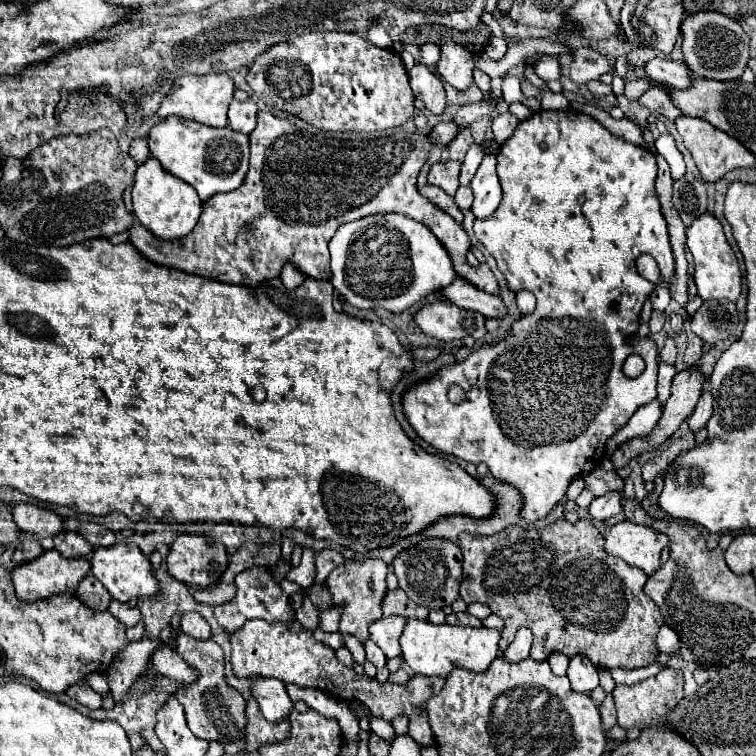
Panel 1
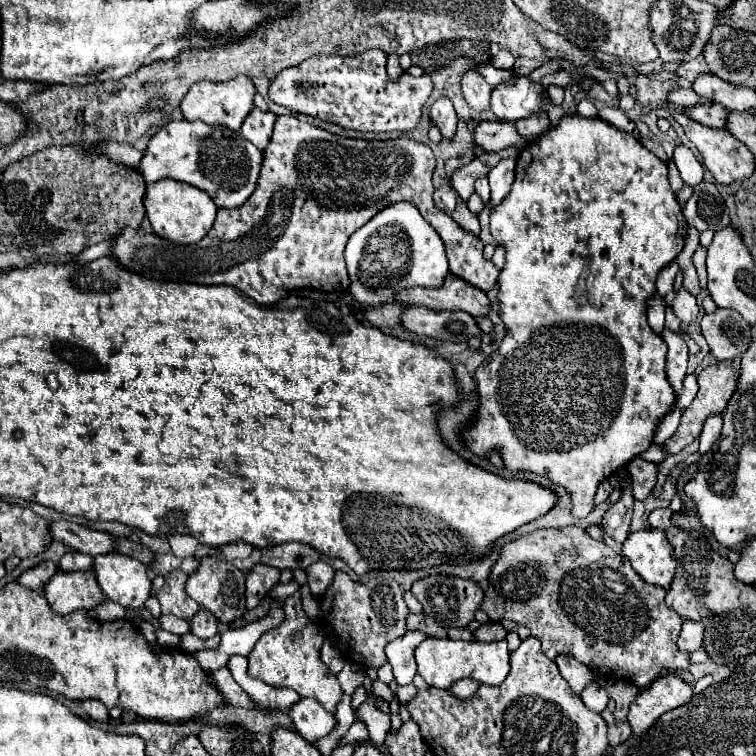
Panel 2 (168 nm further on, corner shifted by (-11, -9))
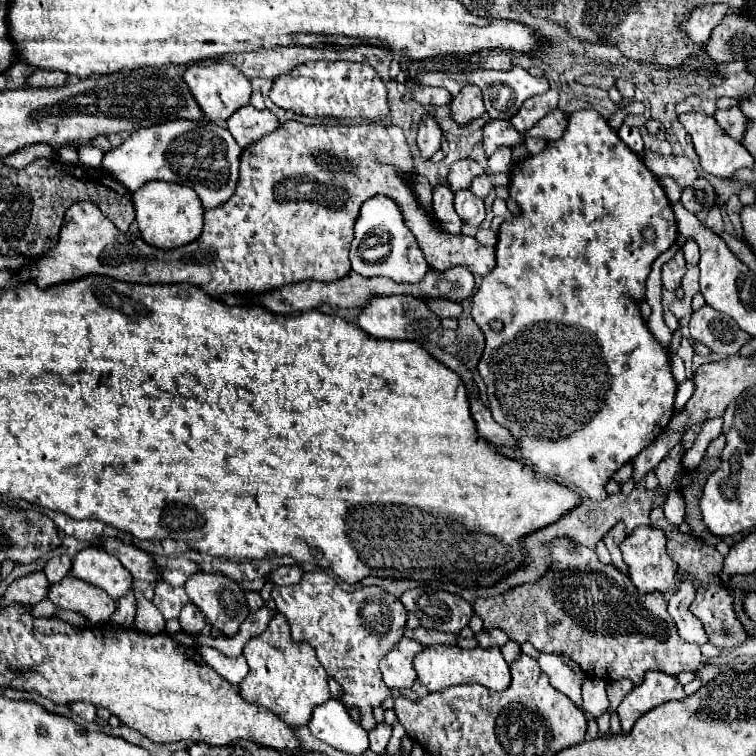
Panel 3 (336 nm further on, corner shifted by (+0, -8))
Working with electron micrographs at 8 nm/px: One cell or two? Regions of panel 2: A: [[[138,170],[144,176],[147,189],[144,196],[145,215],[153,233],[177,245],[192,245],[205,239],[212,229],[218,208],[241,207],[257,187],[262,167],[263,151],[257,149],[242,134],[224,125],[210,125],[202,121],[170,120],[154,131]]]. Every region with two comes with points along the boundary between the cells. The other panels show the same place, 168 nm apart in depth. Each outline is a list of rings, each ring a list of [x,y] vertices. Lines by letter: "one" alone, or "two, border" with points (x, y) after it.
A: two, border (147, 184), (164, 177), (191, 184), (203, 190), (217, 208)

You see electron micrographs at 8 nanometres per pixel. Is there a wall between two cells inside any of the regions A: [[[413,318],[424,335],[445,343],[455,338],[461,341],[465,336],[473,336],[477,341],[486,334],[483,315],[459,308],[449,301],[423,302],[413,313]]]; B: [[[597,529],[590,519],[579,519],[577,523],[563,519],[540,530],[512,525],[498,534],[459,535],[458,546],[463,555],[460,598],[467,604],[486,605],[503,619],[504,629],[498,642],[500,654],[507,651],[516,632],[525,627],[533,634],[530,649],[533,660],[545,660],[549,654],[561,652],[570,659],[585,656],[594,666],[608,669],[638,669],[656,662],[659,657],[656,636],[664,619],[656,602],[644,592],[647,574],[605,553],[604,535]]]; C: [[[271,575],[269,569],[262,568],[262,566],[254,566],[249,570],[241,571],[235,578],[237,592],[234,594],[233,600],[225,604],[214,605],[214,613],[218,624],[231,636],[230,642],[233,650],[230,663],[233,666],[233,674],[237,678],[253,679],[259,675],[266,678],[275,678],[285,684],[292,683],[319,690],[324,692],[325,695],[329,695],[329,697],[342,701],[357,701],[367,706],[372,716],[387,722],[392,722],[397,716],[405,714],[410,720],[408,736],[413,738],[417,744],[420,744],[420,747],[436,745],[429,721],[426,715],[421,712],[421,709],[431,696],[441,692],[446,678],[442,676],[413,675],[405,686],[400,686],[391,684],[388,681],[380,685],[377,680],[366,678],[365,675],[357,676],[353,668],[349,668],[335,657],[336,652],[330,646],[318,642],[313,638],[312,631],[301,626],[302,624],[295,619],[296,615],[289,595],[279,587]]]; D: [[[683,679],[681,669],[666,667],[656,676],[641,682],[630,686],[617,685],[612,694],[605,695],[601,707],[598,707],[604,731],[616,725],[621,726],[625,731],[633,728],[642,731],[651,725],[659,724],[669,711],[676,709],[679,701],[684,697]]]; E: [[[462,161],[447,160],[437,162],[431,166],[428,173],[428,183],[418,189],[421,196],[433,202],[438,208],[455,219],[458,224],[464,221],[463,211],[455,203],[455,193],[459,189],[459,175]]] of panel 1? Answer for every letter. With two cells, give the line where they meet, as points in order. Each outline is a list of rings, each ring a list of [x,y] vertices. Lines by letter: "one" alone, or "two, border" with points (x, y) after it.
A: one
B: one
C: two, border (294, 618), (291, 622), (268, 622), (265, 619), (253, 618), (230, 633)
D: two, border (612, 694), (615, 709), (618, 724)
E: two, border (427, 183), (438, 185), (454, 196)

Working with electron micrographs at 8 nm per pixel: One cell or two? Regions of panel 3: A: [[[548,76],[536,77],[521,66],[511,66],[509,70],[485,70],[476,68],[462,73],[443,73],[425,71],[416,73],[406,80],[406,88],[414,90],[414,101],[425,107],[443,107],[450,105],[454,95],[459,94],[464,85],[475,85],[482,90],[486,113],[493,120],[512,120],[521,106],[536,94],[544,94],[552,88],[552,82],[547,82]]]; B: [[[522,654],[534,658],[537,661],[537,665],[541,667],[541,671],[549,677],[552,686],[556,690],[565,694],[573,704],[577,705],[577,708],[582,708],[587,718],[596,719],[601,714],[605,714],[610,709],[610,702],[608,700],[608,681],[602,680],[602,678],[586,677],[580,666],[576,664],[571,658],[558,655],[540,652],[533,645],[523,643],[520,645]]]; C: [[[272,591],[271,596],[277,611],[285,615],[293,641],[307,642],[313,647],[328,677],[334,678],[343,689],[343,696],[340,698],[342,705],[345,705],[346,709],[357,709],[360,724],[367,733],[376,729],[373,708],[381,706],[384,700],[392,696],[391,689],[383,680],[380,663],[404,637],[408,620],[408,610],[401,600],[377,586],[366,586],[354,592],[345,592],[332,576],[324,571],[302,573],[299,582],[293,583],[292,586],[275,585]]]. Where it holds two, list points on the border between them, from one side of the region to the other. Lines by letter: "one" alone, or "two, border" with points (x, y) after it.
A: two, border (410, 78), (418, 85), (446, 87), (453, 95)
B: two, border (586, 677), (581, 684), (582, 707)
C: one

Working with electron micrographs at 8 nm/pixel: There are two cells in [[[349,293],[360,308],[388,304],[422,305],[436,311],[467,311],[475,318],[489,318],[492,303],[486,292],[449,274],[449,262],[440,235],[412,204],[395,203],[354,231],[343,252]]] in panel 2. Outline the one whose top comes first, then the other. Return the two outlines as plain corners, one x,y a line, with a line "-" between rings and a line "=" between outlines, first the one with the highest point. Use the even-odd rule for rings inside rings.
406,202
395,203
387,209
383,209
379,215
376,215
376,218
354,231
346,242
343,258
349,278
348,291
356,305
359,303
362,305
360,308
388,306
388,304
397,303
400,291
409,289
409,287
440,288
449,275
449,262
442,238
420,215
416,207
=
449,274
440,288
409,287
397,296
397,304
422,305
436,311
467,311
475,318
489,318
492,303
486,292

